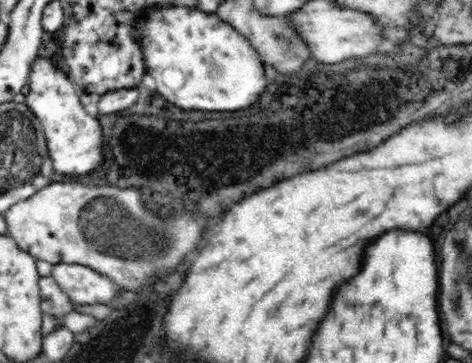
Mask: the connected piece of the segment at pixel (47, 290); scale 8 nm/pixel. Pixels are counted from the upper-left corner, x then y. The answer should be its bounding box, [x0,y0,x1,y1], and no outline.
[38,276,75,327]

